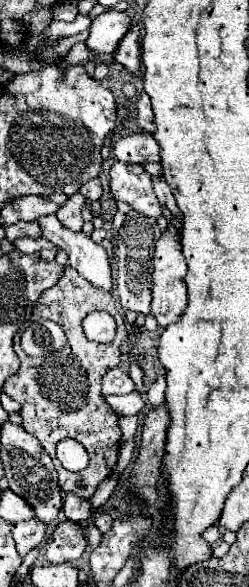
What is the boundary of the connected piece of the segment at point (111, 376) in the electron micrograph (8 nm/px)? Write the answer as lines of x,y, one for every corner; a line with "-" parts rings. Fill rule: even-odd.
112,368
102,376
102,394
130,394
134,390
132,378
122,368

